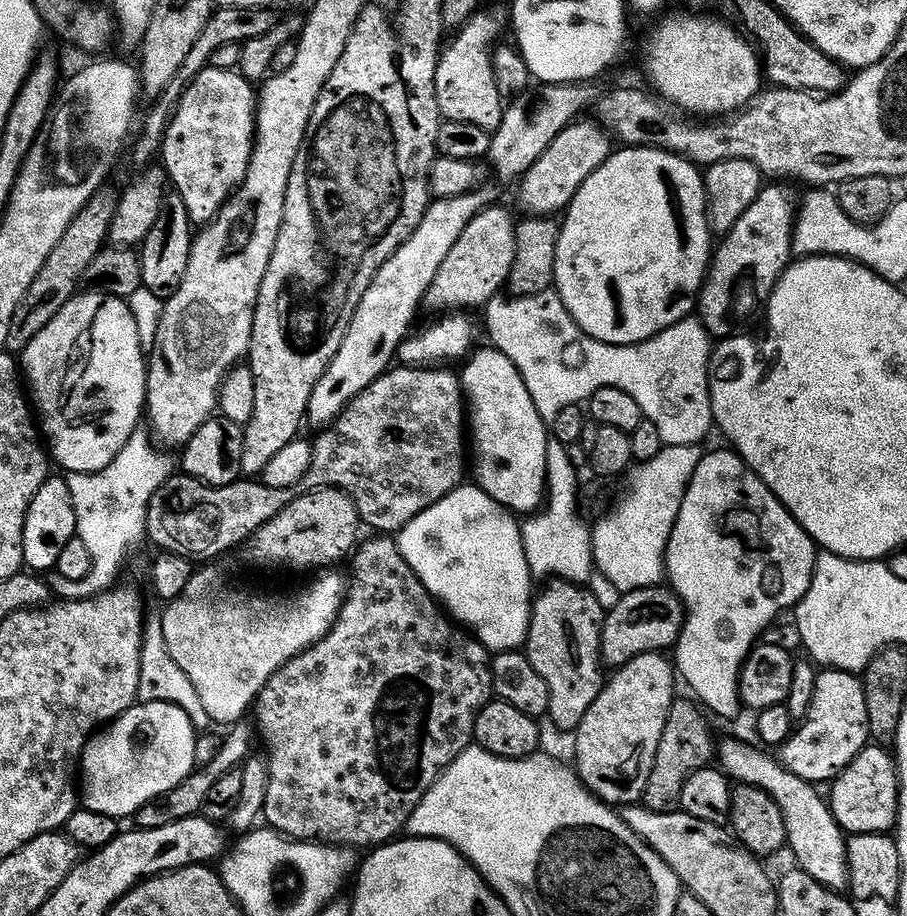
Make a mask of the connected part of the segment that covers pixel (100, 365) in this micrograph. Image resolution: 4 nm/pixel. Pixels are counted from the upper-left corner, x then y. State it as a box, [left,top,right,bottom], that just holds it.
[18,291,148,473]

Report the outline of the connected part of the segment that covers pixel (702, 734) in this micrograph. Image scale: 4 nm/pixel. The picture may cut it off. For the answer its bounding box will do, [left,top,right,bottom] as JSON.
[642,699,714,812]

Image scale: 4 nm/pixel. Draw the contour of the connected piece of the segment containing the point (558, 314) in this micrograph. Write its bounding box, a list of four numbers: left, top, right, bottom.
[482,290,714,445]

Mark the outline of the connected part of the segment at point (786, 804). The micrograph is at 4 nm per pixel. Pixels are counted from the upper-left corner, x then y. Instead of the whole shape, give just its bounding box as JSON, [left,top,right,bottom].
[718,740,848,889]

